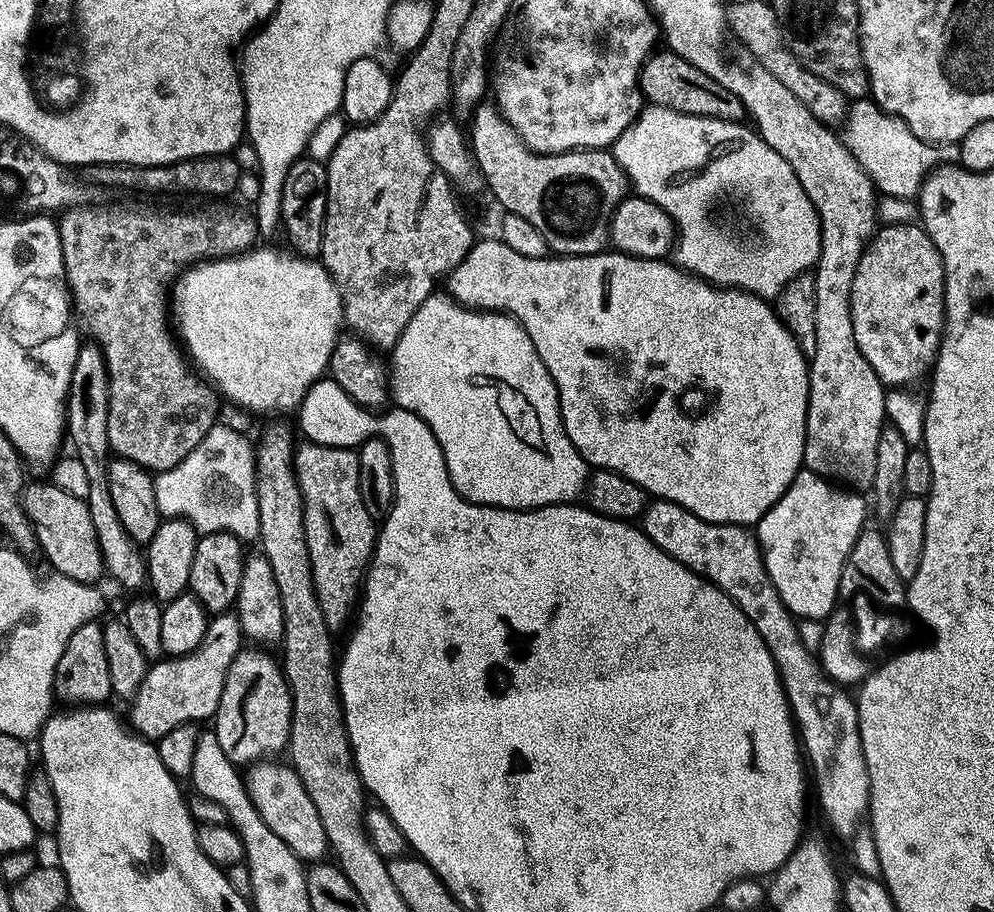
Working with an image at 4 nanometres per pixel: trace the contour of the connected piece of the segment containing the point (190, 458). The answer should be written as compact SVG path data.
M224 422L211 427L178 466L157 473L153 484L158 510L165 519L183 518L200 536L230 532L246 544L259 539L255 449L242 433Z

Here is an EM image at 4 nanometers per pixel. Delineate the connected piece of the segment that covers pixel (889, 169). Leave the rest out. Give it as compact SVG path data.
M868 98L855 99L849 105L842 125L842 139L871 178L873 187L885 196L915 197L932 168L941 163L957 163L960 156L957 145L928 145L918 139L904 120L881 111L875 101Z

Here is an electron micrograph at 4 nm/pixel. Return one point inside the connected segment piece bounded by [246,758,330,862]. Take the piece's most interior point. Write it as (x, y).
(277, 792)

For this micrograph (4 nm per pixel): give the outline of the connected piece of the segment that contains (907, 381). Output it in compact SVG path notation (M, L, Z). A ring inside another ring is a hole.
M919 223L910 224L889 224L881 227L879 231L869 240L864 247L864 252L860 255L860 261L854 274L852 283L852 297L850 298L852 307L852 321L854 322L854 342L858 342L858 350L862 350L862 358L870 362L874 374L885 386L912 386L915 380L920 380L929 375L933 364L936 362L936 355L940 349L940 338L944 334L944 263L940 257L940 251L934 246L934 242L924 231Z

